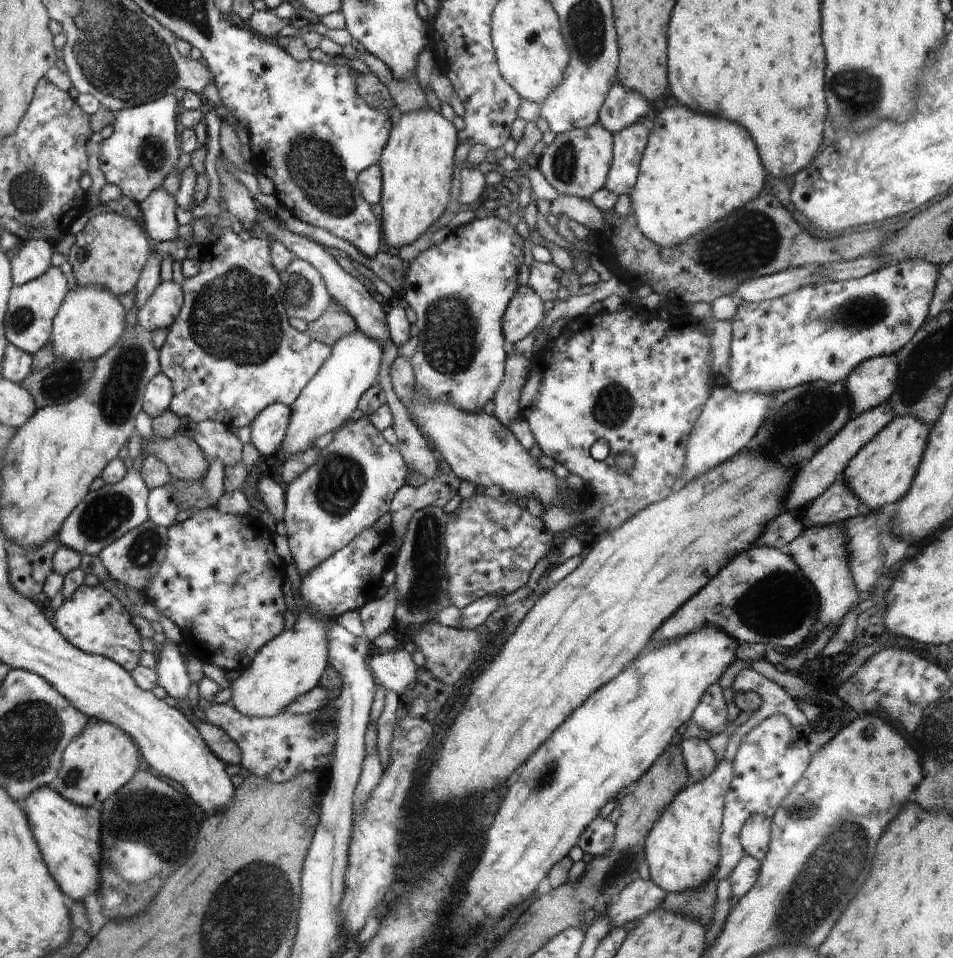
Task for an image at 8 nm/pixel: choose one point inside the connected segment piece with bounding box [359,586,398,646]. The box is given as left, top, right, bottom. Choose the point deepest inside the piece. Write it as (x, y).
(377, 618)

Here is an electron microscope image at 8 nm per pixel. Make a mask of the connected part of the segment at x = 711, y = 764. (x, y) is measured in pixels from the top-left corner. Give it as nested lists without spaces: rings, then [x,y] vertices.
[[[690,738],[689,740],[683,740],[679,746],[690,774],[690,781],[700,782],[708,774],[714,772],[717,764],[716,756],[707,740]]]

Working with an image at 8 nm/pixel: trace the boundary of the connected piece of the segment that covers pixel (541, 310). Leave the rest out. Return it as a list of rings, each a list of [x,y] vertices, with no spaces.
[[[530,286],[518,288],[502,322],[506,342],[513,346],[537,328],[546,314],[544,303]]]

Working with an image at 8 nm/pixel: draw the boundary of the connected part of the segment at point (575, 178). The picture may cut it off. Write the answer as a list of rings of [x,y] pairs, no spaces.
[[[598,122],[593,127],[558,133],[542,152],[537,168],[557,193],[590,199],[590,196],[605,190],[612,163],[613,134]]]

